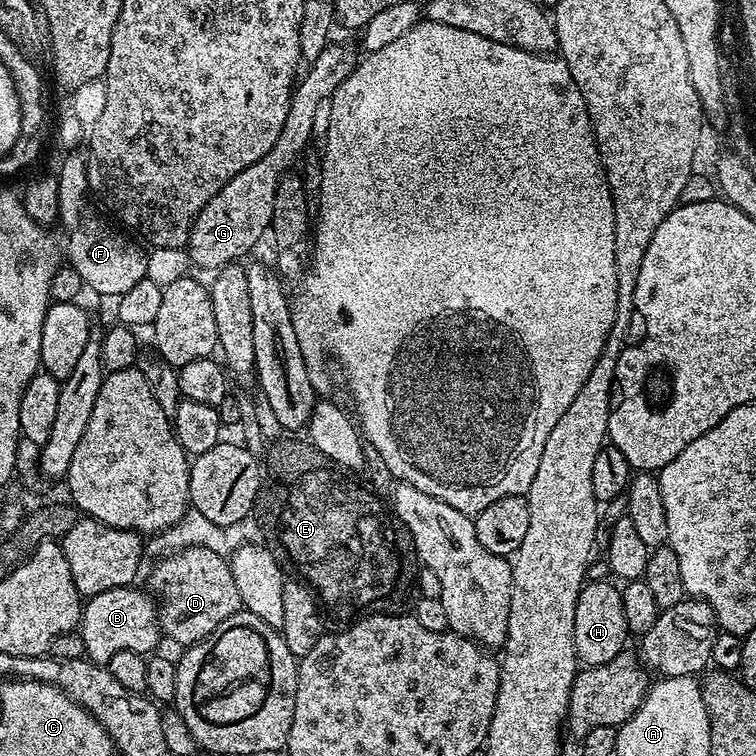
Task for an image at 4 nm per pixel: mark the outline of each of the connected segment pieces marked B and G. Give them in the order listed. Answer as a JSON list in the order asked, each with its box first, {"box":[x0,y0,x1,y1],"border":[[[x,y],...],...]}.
[{"box":[78,586,162,665],"border":[[[129,586],[102,590],[102,594],[87,597],[83,605],[78,631],[84,643],[84,655],[100,665],[108,665],[118,650],[152,654],[162,641],[160,614],[155,599],[143,587]]]},{"box":[187,42,358,271],"border":[[[330,42],[326,49],[318,54],[317,61],[307,67],[301,80],[293,87],[291,104],[287,110],[286,121],[274,146],[251,166],[246,166],[234,176],[202,208],[192,224],[188,236],[187,249],[191,263],[210,271],[219,270],[227,264],[239,261],[262,238],[271,227],[274,210],[274,193],[281,177],[289,173],[294,162],[309,147],[309,140],[316,124],[318,110],[333,96],[338,88],[350,76],[358,63],[358,55],[348,44]]]}]

